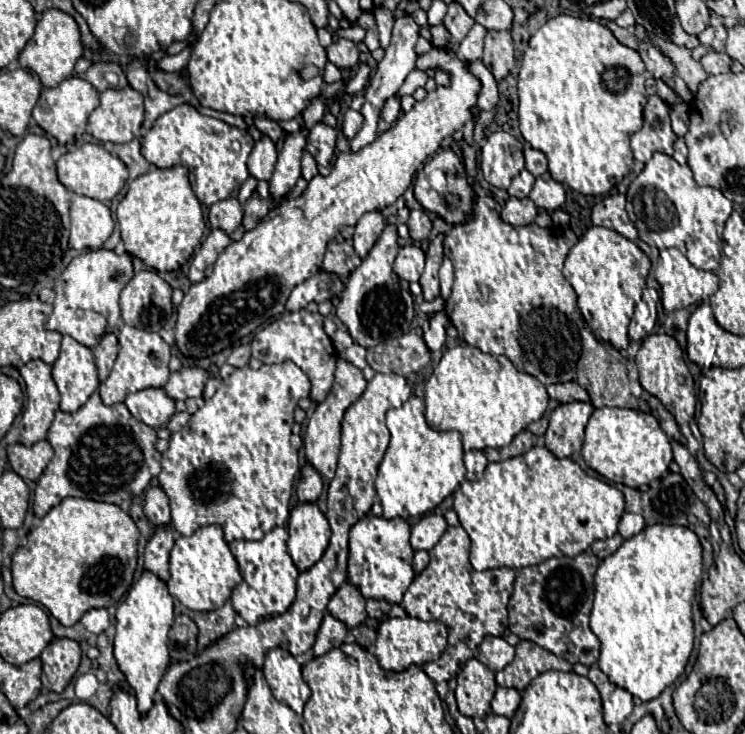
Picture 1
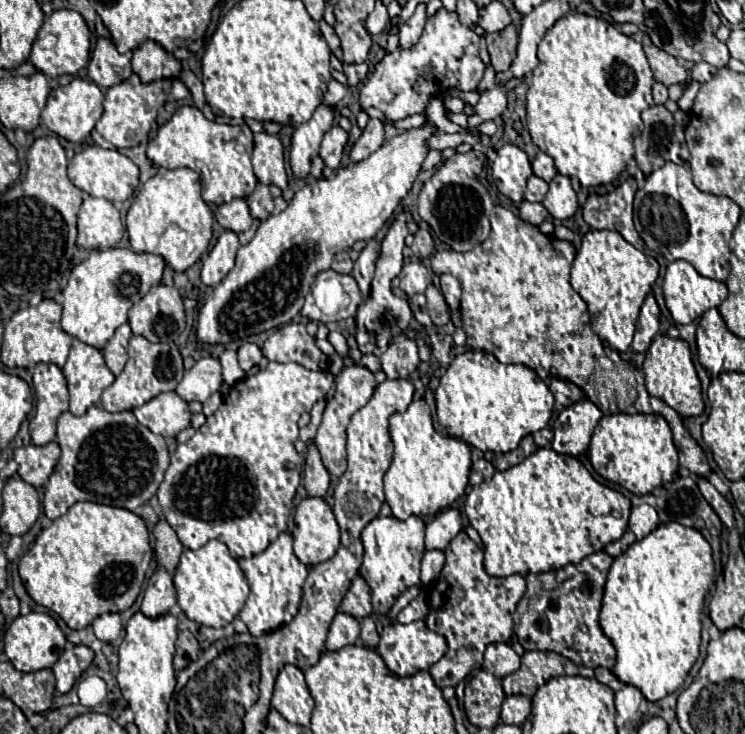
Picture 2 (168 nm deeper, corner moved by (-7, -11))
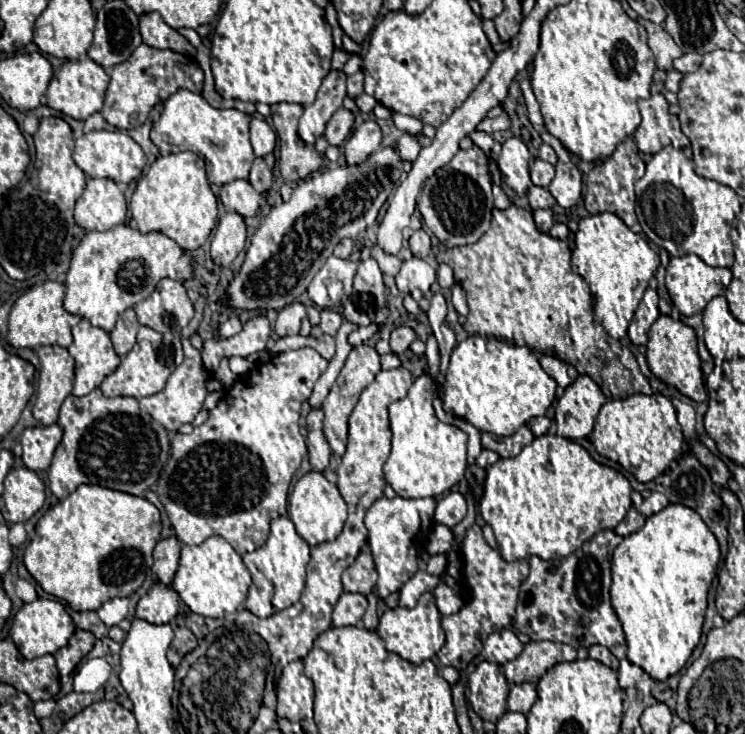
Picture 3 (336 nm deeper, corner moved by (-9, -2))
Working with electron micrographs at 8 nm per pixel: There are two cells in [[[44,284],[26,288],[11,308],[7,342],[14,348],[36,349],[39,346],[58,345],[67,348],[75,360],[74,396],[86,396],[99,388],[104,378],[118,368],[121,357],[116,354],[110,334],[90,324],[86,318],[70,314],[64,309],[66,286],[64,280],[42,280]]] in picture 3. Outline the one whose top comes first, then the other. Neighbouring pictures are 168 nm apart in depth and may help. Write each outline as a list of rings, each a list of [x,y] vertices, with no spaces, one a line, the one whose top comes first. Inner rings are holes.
[[[42,280],[44,284],[26,288],[11,308],[7,342],[14,348],[36,349],[39,346],[58,345],[68,348],[73,341],[72,328],[81,317],[64,309],[66,286],[64,280]]]
[[[86,318],[72,328],[73,341],[68,352],[75,360],[74,396],[86,396],[99,388],[104,378],[118,368],[121,357],[116,354],[110,334],[90,324]]]

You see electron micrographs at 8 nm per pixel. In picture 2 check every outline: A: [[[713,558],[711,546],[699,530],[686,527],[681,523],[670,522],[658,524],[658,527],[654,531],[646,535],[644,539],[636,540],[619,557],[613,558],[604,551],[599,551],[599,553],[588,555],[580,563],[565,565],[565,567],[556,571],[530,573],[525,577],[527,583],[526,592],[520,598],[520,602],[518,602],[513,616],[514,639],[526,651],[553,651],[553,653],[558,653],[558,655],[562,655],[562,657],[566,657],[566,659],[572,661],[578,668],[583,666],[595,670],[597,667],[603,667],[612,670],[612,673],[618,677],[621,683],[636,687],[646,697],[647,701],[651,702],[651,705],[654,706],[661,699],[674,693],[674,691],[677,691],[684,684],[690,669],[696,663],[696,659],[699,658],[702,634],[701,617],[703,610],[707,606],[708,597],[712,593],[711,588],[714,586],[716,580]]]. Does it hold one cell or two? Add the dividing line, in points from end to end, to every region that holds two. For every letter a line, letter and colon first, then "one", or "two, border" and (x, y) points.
A: two, border (613, 558), (606, 573), (598, 614), (599, 627), (609, 639), (615, 651), (612, 669)

